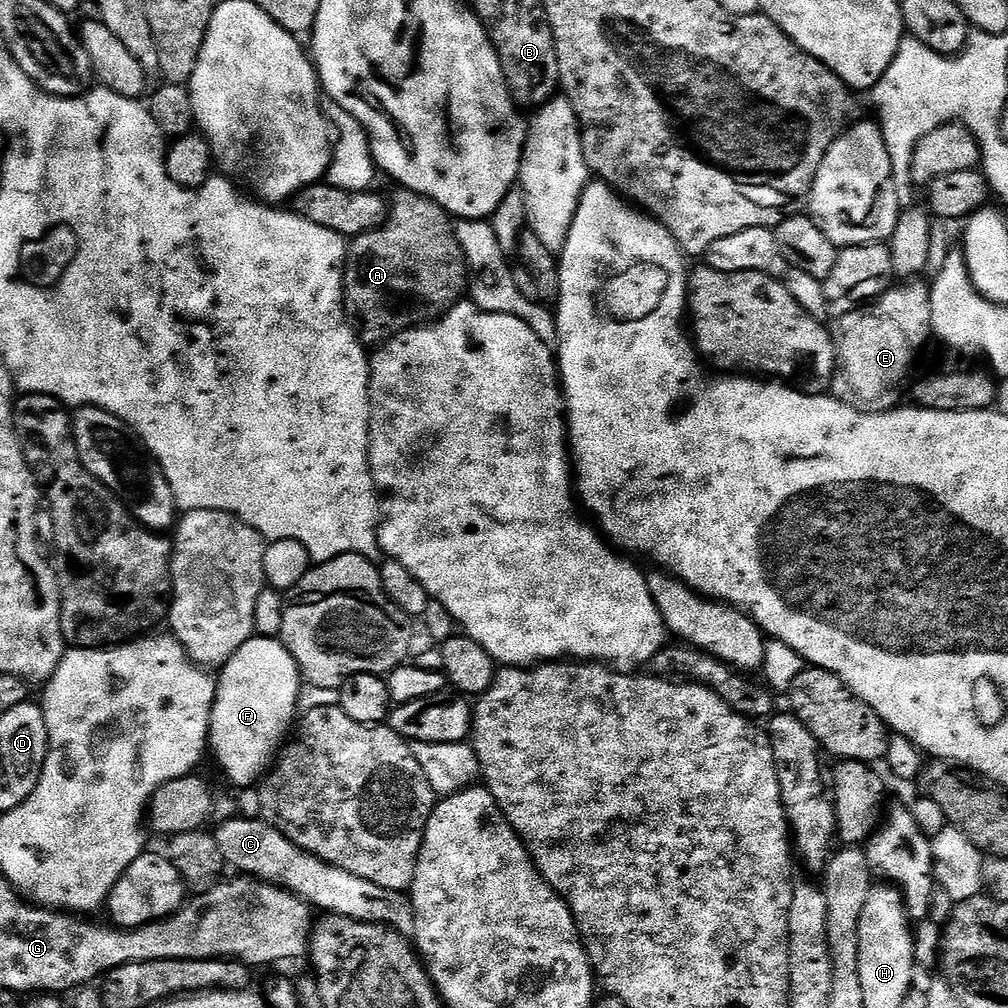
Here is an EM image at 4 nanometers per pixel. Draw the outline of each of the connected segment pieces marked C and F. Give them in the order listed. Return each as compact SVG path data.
M240 814L234 820L216 824L214 828L218 850L222 850L224 862L234 863L245 877L264 880L268 884L277 884L279 888L284 888L286 891L302 897L312 905L313 909L325 908L323 910L325 913L334 916L346 916L351 920L361 920L371 924L386 924L406 937L411 937L415 933L416 915L412 909L411 899L404 892L391 892L382 886L374 886L374 882L366 882L366 878L358 878L358 874L350 874L338 866L322 862L317 856L312 856L309 852L303 852L301 848L294 846L294 842L290 842L290 838L286 838L286 834L282 834L267 820L255 819L247 820L244 814Z
M256 634L222 665L220 674L216 685L216 701L212 707L211 755L212 752L216 755L216 760L230 783L237 784L240 788L248 788L251 784L259 785L269 775L286 737L293 731L297 719L296 707L299 709L302 704L300 667L279 639Z

